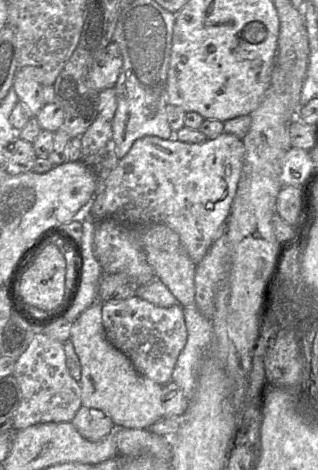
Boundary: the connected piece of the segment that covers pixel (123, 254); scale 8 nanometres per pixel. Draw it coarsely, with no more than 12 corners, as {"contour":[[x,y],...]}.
{"contour":[[137,139],[89,213],[103,274],[153,268],[131,226],[197,265],[226,232],[242,139]]}

